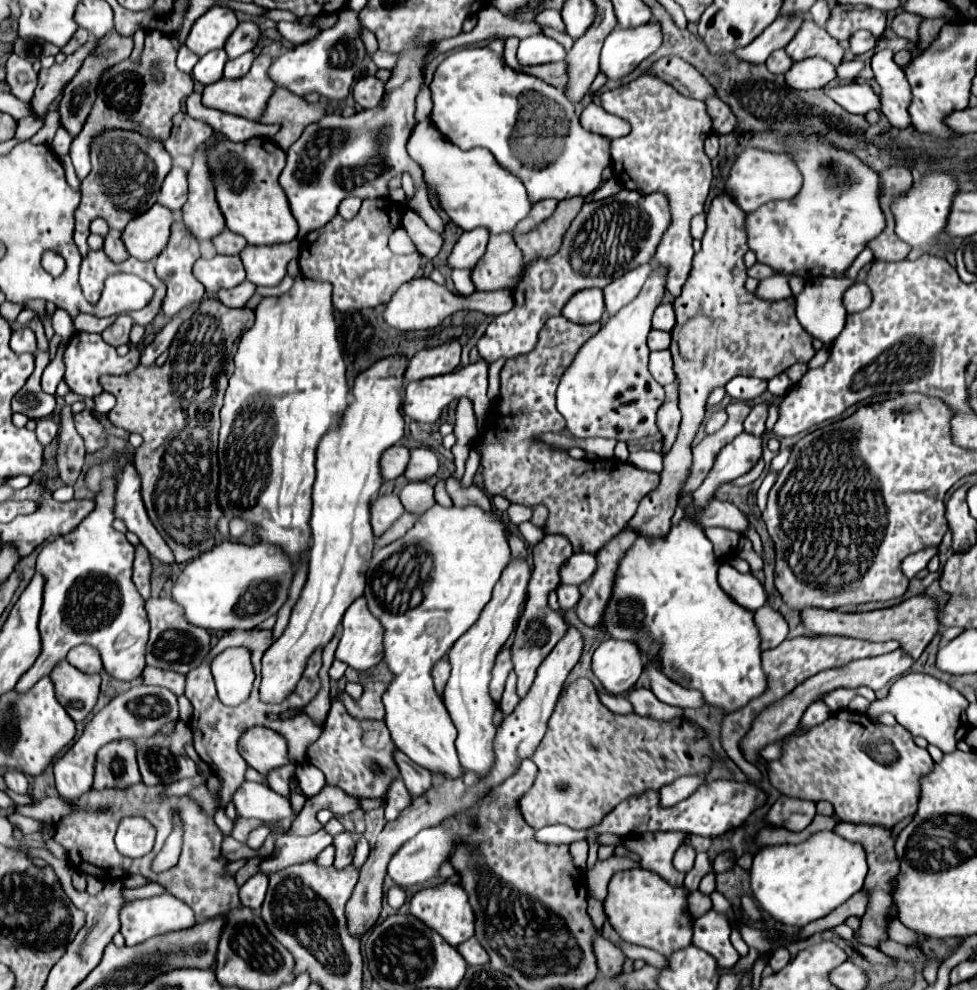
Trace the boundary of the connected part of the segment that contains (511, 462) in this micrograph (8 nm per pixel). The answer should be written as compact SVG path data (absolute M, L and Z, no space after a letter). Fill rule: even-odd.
M563 315L547 319L543 329L539 331L539 341L533 351L513 357L501 369L501 389L495 399L495 407L489 407L485 431L475 441L475 449L481 455L483 467L483 483L489 495L501 495L511 503L519 505L545 505L549 509L547 519L547 535L559 533L569 539L575 553L597 553L601 545L605 545L611 537L615 537L635 515L639 501L651 493L659 485L659 475L643 469L615 469L615 459L573 459L569 457L565 447L549 445L537 439L541 433L555 433L563 429L565 419L555 407L555 391L563 371L571 365L579 347L593 337L601 329L601 323L577 325L569 323Z

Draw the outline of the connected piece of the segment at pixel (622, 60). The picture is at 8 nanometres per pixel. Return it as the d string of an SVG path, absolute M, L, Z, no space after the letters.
M649 21L635 29L613 29L601 51L601 73L609 79L621 79L653 55L663 43L659 21Z

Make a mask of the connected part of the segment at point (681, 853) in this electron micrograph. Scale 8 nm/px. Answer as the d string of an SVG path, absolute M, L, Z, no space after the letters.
M681 845L673 857L673 867L681 873L687 873L691 871L693 861L695 861L695 849L691 845Z

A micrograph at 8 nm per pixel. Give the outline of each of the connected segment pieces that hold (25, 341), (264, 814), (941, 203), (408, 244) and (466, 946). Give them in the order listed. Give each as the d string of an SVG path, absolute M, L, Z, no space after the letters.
M17 329L11 335L11 349L15 353L35 353L37 351L37 339L33 329Z
M245 781L233 795L239 817L253 817L265 823L275 823L289 817L289 799L275 793L267 785Z
M931 173L925 175L919 183L913 183L913 187L903 197L895 199L891 207L897 223L895 227L897 237L909 243L911 247L927 247L929 243L933 243L947 223L955 193L957 193L957 181L953 181L953 177L949 177L947 173Z
M405 227L393 231L393 235L389 237L389 249L393 249L393 253L399 253L399 255L405 255L407 249L415 251L415 245L413 245L413 241L409 239Z
M471 937L471 939L467 939L465 943L457 945L457 951L461 953L461 957L465 957L467 965L483 965L483 963L489 961L485 949L481 949L481 945L477 943L475 937Z

